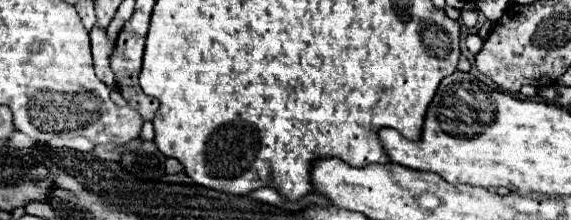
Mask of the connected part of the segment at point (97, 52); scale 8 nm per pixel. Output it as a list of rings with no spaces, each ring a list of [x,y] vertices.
[[[98,25],[92,27],[90,31],[90,41],[92,41],[92,55],[94,55],[94,69],[100,81],[104,81],[108,87],[114,87],[114,73],[110,69],[110,55],[114,49],[114,43],[106,39],[106,31],[100,29]]]

